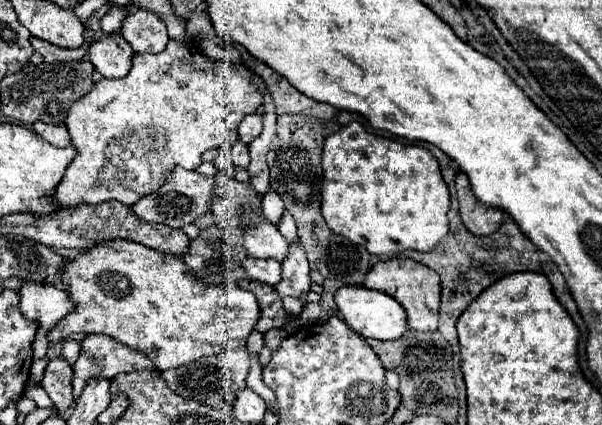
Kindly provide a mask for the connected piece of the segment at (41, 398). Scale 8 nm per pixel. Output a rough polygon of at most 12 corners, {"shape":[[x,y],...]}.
{"shape":[[39,383],[29,385],[25,397],[33,399],[37,407],[51,407],[51,399]]}

